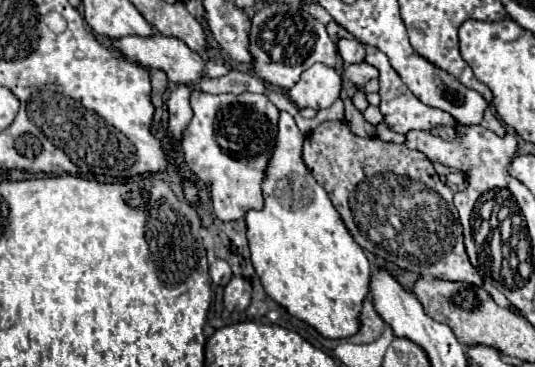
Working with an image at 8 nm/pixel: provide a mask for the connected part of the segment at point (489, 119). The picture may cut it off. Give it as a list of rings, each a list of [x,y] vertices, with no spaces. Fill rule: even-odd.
[[[488,108],[486,112],[484,112],[484,118],[482,118],[482,122],[480,122],[484,128],[488,128],[488,130],[492,130],[494,134],[498,134],[498,136],[504,136],[506,134],[506,130],[504,130],[504,126],[498,122],[498,118],[494,116],[494,112],[492,112],[492,108]]]

